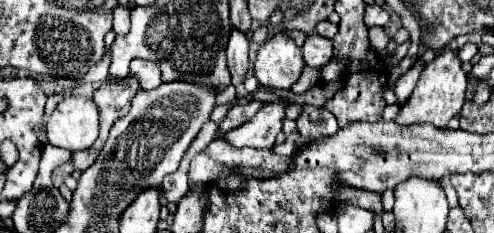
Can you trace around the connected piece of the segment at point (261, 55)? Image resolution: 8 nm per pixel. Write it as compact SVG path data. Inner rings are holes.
M277 32L259 48L255 76L263 86L289 90L301 76L303 66L301 48L285 32Z

